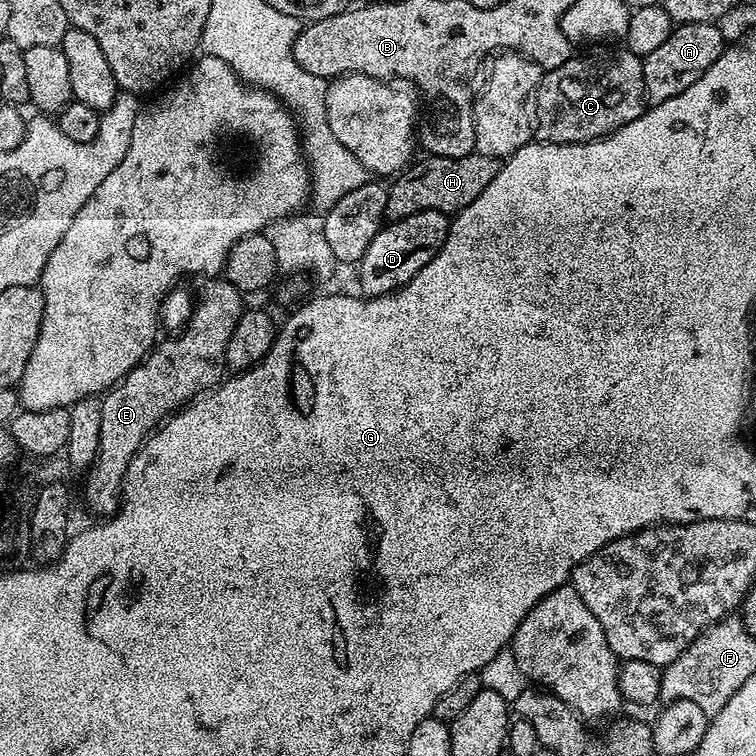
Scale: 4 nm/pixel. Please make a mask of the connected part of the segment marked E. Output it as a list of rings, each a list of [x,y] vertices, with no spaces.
[[[208,278],[203,282],[205,284],[196,292],[196,309],[193,310],[184,333],[174,337],[173,340],[161,339],[138,366],[134,366],[126,373],[119,384],[113,384],[103,393],[100,400],[102,434],[98,438],[98,454],[96,462],[87,468],[85,476],[88,477],[84,480],[84,504],[96,515],[96,518],[113,516],[120,507],[122,485],[128,463],[135,458],[136,451],[144,445],[150,433],[159,428],[172,413],[180,411],[185,404],[195,401],[205,390],[215,388],[225,375],[226,342],[230,342],[230,334],[241,312],[245,311],[246,304],[240,301],[243,300],[242,294],[229,280]]]

